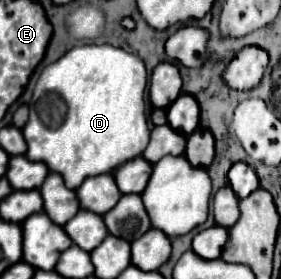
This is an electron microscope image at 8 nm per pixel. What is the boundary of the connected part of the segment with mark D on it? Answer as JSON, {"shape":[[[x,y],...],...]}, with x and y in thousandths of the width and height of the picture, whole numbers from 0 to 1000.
{"shape":[[[292,158],[242,179],[214,215],[171,229],[128,294],[107,430],[78,459],[78,480],[100,509],[93,559],[114,581],[157,581],[178,616],[221,624],[249,681],[270,681],[292,645],[320,631],[406,616],[427,588],[498,559],[520,530],[534,487],[512,380],[520,301],[520,237],[484,194],[399,158]]]}

